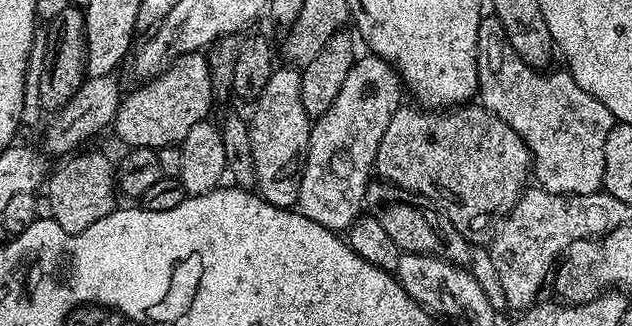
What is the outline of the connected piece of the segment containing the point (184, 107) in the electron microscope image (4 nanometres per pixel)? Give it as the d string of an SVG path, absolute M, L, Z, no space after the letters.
M186 53L176 58L159 77L147 80L139 89L125 94L114 116L112 133L130 149L160 150L166 145L178 145L190 128L207 120L214 92L210 86L210 65L206 53Z

